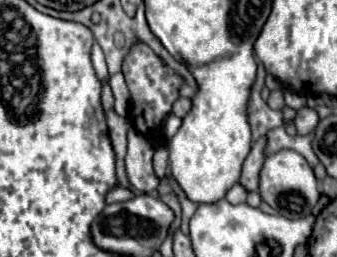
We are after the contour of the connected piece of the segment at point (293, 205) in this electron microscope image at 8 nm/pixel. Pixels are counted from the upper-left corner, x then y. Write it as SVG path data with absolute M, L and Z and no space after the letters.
M279 150L265 158L263 168L259 172L259 194L261 198L281 216L285 218L305 218L311 214L313 206L317 204L321 192L317 178L307 164L307 160L293 152L293 150Z

